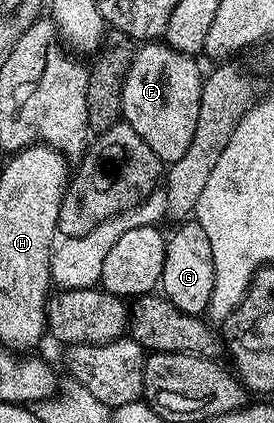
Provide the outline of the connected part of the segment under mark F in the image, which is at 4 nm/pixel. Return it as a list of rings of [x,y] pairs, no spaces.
[[[146,42],[135,51],[132,66],[124,78],[122,120],[152,146],[152,154],[166,166],[184,158],[192,143],[192,134],[196,134],[204,79],[198,62],[195,57],[172,50],[164,42]]]

